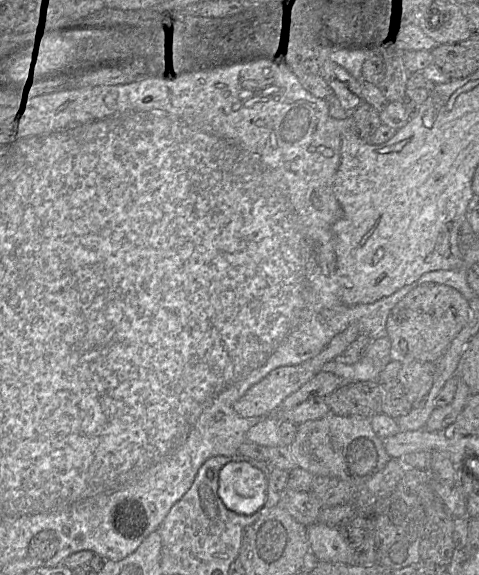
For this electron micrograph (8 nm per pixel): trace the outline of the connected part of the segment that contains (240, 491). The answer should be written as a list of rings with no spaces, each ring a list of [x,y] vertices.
[[[230,461],[220,470],[218,494],[225,506],[238,514],[251,515],[267,497],[264,473],[247,461]]]

